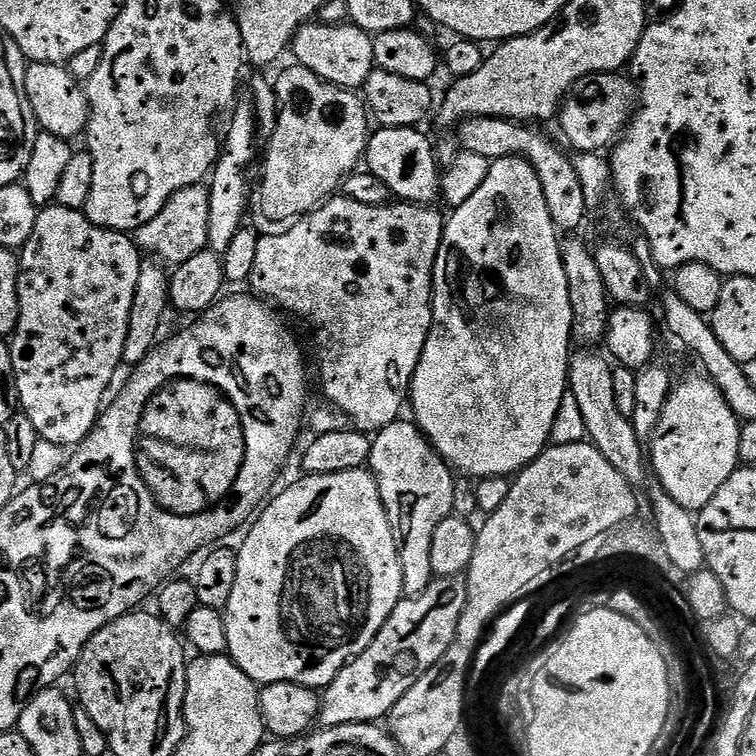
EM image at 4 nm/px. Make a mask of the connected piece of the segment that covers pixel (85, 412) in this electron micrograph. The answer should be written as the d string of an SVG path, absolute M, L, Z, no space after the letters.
M44 206L36 213L34 234L30 234L18 255L20 317L10 337L20 399L18 408L30 418L42 440L75 446L87 438L99 420L109 395L108 387L124 364L126 330L130 326L130 306L134 306L134 286L138 286L142 252L131 235L94 226L83 211Z

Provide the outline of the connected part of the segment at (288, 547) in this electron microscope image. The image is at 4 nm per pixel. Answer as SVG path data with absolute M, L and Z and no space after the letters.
M367 467L342 470L338 474L318 474L317 476L305 474L297 485L290 487L285 492L277 491L263 505L262 511L255 517L247 532L248 537L241 542L240 548L238 547L236 552L238 575L234 577L234 591L230 593L230 602L222 610L226 638L228 639L227 655L251 680L255 680L257 685L290 682L298 686L323 690L328 687L330 682L334 682L336 675L351 660L361 656L366 650L366 646L370 646L370 642L374 642L378 630L382 630L386 618L390 618L394 606L398 606L404 596L402 562L390 526L390 518L386 514L386 506L382 502L382 494L378 490L376 477Z

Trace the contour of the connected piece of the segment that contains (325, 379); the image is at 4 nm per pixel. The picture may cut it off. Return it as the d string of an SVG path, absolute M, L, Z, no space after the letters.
M343 194L337 195L335 198L329 198L320 205L319 208L315 208L312 212L309 212L308 215L300 217L299 220L289 223L288 228L285 232L280 232L277 236L264 236L256 244L256 253L252 256L252 288L251 291L255 293L257 297L267 298L277 309L285 308L292 316L297 316L300 320L305 320L310 327L316 328L312 332L312 340L316 343L316 360L320 363L320 388L324 391L323 398L329 405L332 405L335 408L340 408L345 412L346 415L351 417L351 423L355 425L359 431L365 434L375 434L380 431L380 429L386 427L388 424L394 423L394 421L401 419L403 410L406 408L406 401L410 396L410 389L412 387L412 379L414 374L418 370L418 362L422 358L422 350L426 346L426 338L430 334L432 329L432 271L436 265L436 255L440 249L440 243L442 242L442 234L444 233L444 226L446 223L445 217L442 215L439 216L435 212L436 208L432 206L421 206L419 204L403 203L403 202L389 202L383 204L382 206L362 206L362 202L354 202L353 200L348 200L344 197Z

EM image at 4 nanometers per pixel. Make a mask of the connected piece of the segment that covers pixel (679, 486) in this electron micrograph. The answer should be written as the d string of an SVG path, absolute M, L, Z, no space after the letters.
M707 375L688 376L668 396L650 441L650 468L660 479L659 487L687 512L699 513L722 490L722 482L740 464L738 434L741 421L730 410L726 398Z

